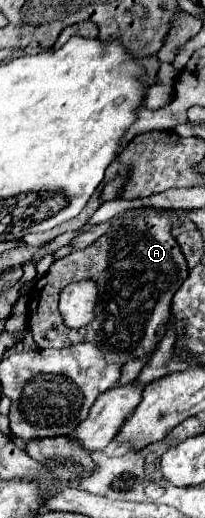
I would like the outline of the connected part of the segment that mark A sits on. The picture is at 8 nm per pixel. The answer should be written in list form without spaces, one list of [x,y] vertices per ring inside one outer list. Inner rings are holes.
[[[138,213],[134,221],[114,217],[112,231],[116,231],[116,235],[102,235],[84,251],[74,251],[54,261],[50,271],[34,283],[34,299],[28,299],[28,327],[40,349],[60,349],[90,341],[102,351],[106,363],[124,365],[130,359],[152,357],[166,333],[172,297],[188,277],[188,267],[176,239],[170,233],[172,223],[168,215],[148,213],[148,221],[144,219],[146,213]],[[84,279],[98,285],[98,299],[94,307],[96,319],[82,329],[68,329],[58,313],[60,291],[66,285]]]

